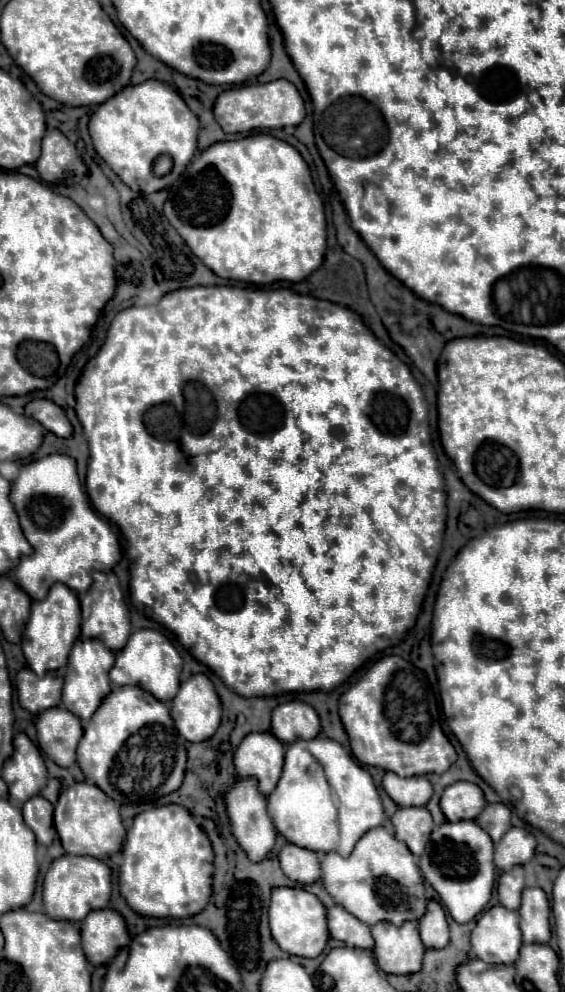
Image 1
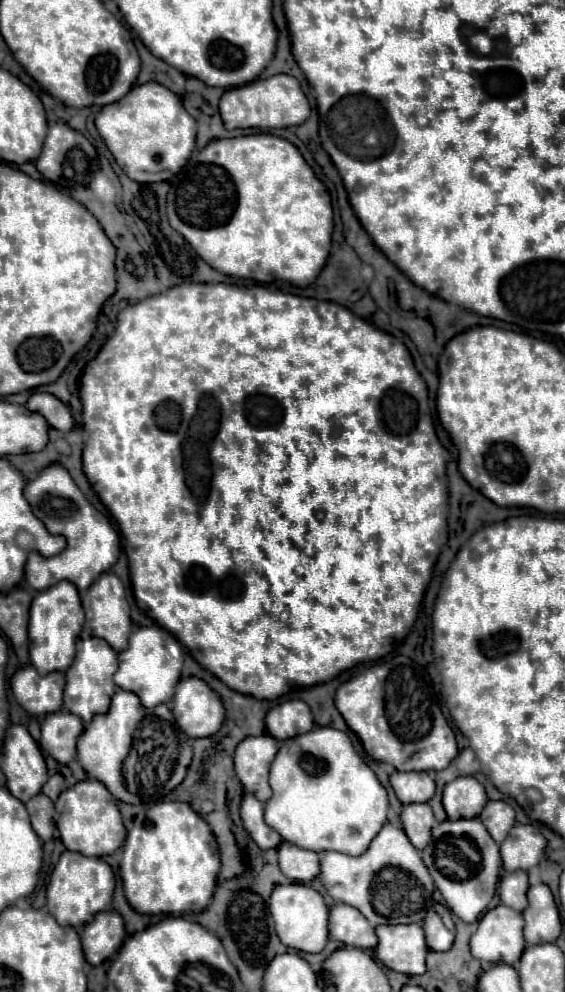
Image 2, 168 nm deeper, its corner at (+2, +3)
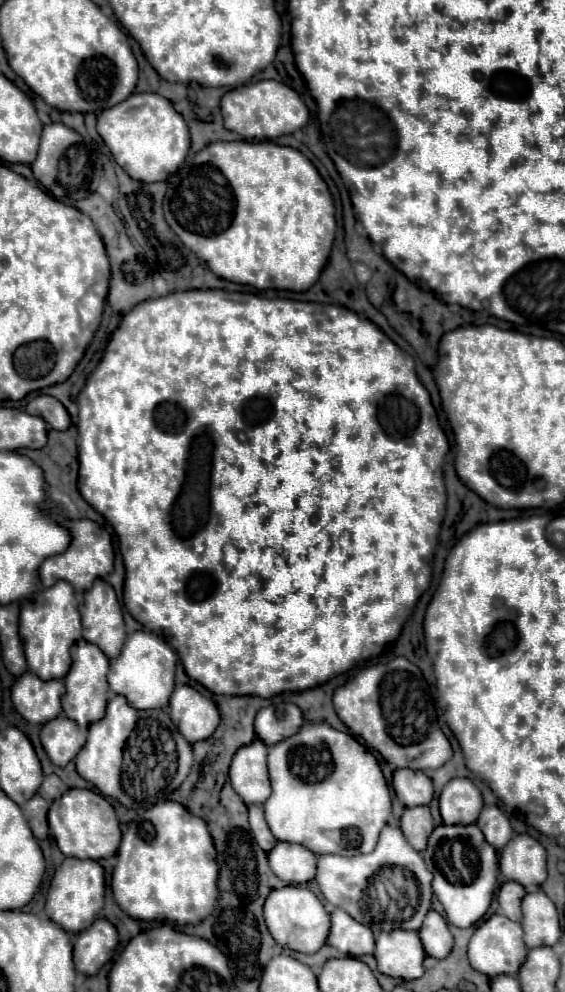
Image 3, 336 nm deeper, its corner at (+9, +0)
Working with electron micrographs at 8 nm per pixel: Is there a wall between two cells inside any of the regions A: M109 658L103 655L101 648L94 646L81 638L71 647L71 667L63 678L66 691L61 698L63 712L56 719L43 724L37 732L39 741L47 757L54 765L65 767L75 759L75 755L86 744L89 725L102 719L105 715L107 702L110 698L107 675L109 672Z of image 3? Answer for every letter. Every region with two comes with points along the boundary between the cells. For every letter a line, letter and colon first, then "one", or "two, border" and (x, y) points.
A: two, border (62, 713), (74, 722), (85, 733)

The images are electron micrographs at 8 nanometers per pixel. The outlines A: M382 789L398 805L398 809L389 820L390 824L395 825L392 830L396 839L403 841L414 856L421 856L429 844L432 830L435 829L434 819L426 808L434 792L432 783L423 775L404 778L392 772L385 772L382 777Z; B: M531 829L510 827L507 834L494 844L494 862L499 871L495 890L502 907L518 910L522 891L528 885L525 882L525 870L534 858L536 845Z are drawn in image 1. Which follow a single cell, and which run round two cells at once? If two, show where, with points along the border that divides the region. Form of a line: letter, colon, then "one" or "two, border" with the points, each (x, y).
A: two, border (425, 806), (400, 806), (398, 808)
B: two, border (525, 867), (523, 865), (515, 865), (509, 870), (499, 872)

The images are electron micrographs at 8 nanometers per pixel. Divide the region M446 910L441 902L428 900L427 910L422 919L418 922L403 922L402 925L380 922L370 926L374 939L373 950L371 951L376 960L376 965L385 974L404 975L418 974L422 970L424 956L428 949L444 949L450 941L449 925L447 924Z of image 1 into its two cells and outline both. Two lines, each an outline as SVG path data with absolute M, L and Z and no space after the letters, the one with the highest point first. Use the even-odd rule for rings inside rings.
M428 900L427 910L422 919L418 919L419 933L423 946L428 949L444 949L450 941L446 910L441 902Z
M380 922L370 926L374 939L371 951L376 965L385 974L418 974L422 970L426 948L419 933L418 922L403 922L402 925Z

